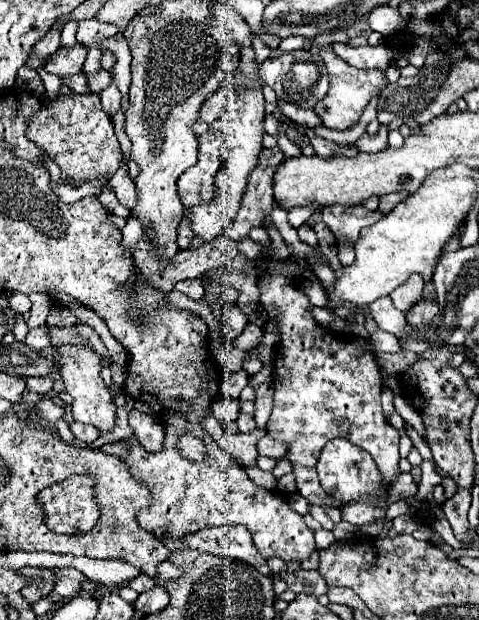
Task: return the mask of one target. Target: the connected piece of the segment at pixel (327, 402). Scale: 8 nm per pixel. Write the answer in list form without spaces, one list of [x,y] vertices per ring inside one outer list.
[[[271,259],[269,271],[259,279],[261,305],[265,307],[269,317],[277,317],[280,323],[279,349],[274,360],[275,403],[273,403],[273,411],[271,411],[271,417],[267,423],[267,431],[269,431],[269,437],[285,441],[289,445],[287,459],[293,463],[293,473],[297,477],[299,493],[313,505],[343,509],[345,505],[341,501],[333,499],[321,487],[317,473],[315,473],[315,461],[319,459],[319,451],[323,449],[323,445],[335,437],[345,437],[351,443],[365,447],[365,451],[371,453],[375,465],[379,467],[379,471],[383,475],[383,483],[393,485],[399,475],[399,459],[401,459],[399,457],[399,431],[389,423],[389,419],[381,411],[383,381],[381,381],[381,373],[379,373],[375,355],[359,349],[355,343],[333,337],[327,329],[317,325],[317,321],[311,315],[311,303],[305,297],[305,293],[295,285],[293,279],[287,279],[281,275],[283,265],[285,265],[283,261]]]

